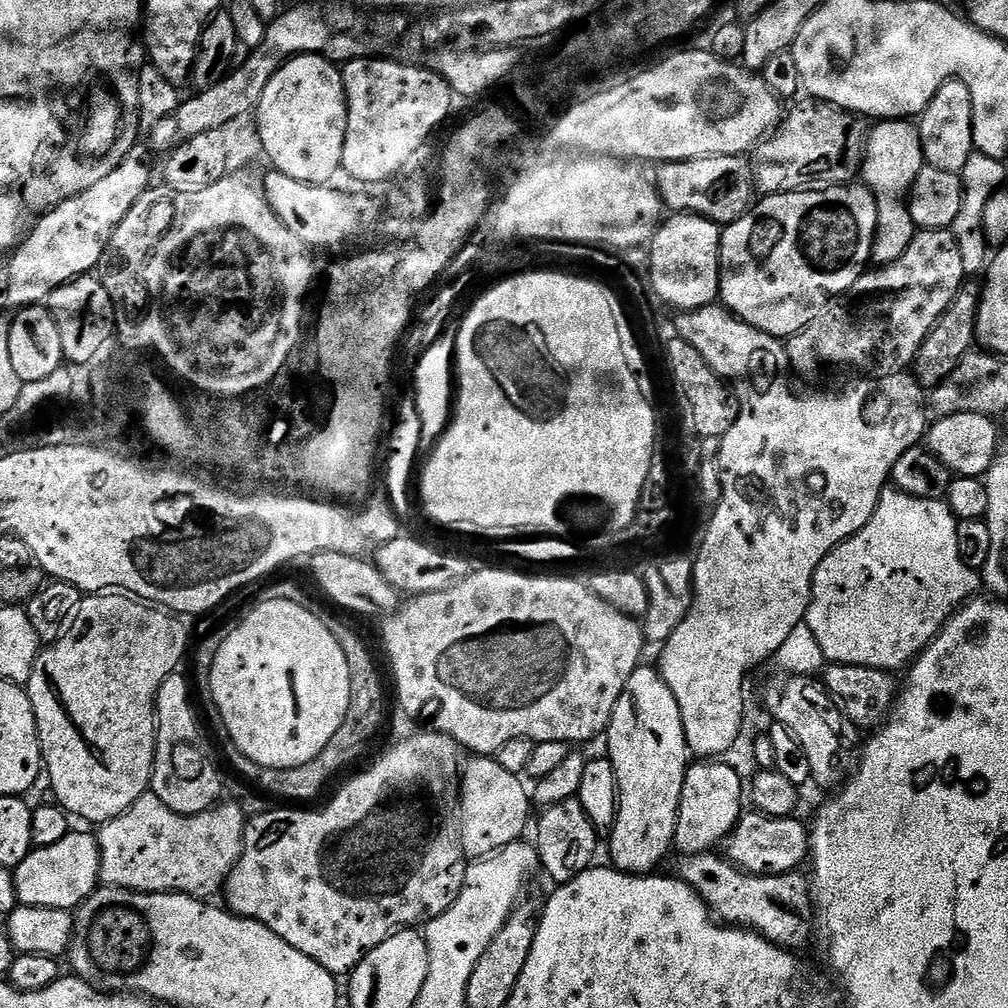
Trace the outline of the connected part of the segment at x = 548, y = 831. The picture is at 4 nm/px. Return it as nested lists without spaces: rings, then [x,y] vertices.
[[[579,798],[566,802],[549,804],[543,809],[540,821],[536,824],[536,853],[540,856],[540,868],[550,879],[553,885],[559,886],[570,882],[587,868],[593,867],[596,856],[596,839],[598,833],[590,822],[586,810],[582,810]]]

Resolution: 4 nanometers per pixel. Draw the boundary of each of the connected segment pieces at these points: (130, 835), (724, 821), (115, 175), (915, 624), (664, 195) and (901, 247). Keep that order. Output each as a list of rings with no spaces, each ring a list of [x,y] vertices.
[[[149,790],[130,810],[118,818],[99,825],[95,833],[100,843],[100,879],[113,888],[128,888],[132,892],[180,892],[183,896],[212,898],[228,882],[228,876],[244,853],[244,826],[246,815],[236,804],[217,803],[207,812],[183,816],[170,810],[162,798]]]
[[[696,762],[689,767],[688,773],[682,782],[682,798],[678,806],[678,818],[676,819],[676,839],[674,841],[681,853],[689,856],[697,856],[700,852],[709,852],[727,841],[728,835],[734,830],[742,813],[746,808],[746,784],[740,781],[740,776],[731,768],[728,762]]]
[[[129,156],[120,163],[118,170],[106,174],[102,182],[66,199],[37,219],[40,221],[33,226],[32,233],[30,228],[10,256],[12,261],[8,264],[8,289],[4,292],[4,300],[12,310],[43,305],[54,290],[99,269],[108,239],[122,218],[130,214],[134,202],[138,202],[153,183],[151,170],[138,156]]]
[[[894,486],[885,487],[870,522],[866,522],[866,526],[862,526],[862,530],[858,530],[858,534],[854,534],[848,540],[843,540],[836,549],[828,552],[826,558],[822,558],[822,562],[814,574],[812,601],[808,607],[806,622],[810,626],[810,630],[814,630],[814,638],[818,638],[818,646],[822,646],[825,661],[833,664],[849,664],[850,666],[885,670],[893,670],[892,668],[904,670],[911,665],[912,661],[927,648],[928,643],[943,630],[945,622],[961,606],[973,599],[979,593],[976,591],[981,591],[982,588],[981,573],[975,568],[966,567],[962,558],[958,558],[957,523],[955,514],[948,509],[944,500],[920,500],[917,496],[899,492]]]
[[[707,156],[689,160],[665,160],[655,165],[654,183],[660,192],[660,200],[672,214],[691,214],[727,226],[745,216],[757,199],[756,182],[752,175],[752,165],[744,156]]]
[[[907,119],[881,120],[868,128],[868,138],[864,141],[864,160],[858,173],[863,187],[872,191],[876,199],[876,233],[872,243],[872,255],[877,265],[883,266],[897,260],[906,252],[917,234],[908,209],[908,197],[917,174],[924,169],[924,151],[920,141],[919,127],[912,128]]]

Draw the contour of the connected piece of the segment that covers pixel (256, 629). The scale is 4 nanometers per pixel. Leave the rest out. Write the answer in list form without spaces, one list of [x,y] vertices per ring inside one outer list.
[[[261,600],[232,633],[225,635],[207,673],[208,684],[212,687],[212,700],[228,727],[228,736],[236,743],[235,751],[263,768],[301,768],[326,750],[326,742],[338,734],[338,726],[342,726],[346,710],[350,710],[350,666],[346,666],[346,654],[342,654],[342,646],[330,634],[327,623],[303,608],[302,603]]]

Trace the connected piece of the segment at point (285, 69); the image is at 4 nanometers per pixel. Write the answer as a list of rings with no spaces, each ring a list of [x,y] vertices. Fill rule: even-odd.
[[[294,56],[291,60],[287,60],[276,71],[274,78],[270,78],[270,82],[266,82],[266,90],[262,90],[260,104],[256,107],[254,115],[262,138],[264,156],[272,163],[271,167],[275,171],[286,174],[290,178],[298,178],[298,182],[306,182],[307,184],[328,184],[331,181],[331,176],[335,172],[341,171],[340,163],[342,162],[342,150],[344,149],[346,126],[348,125],[348,103],[344,101],[344,77],[341,69],[333,61],[325,60],[322,56]]]

